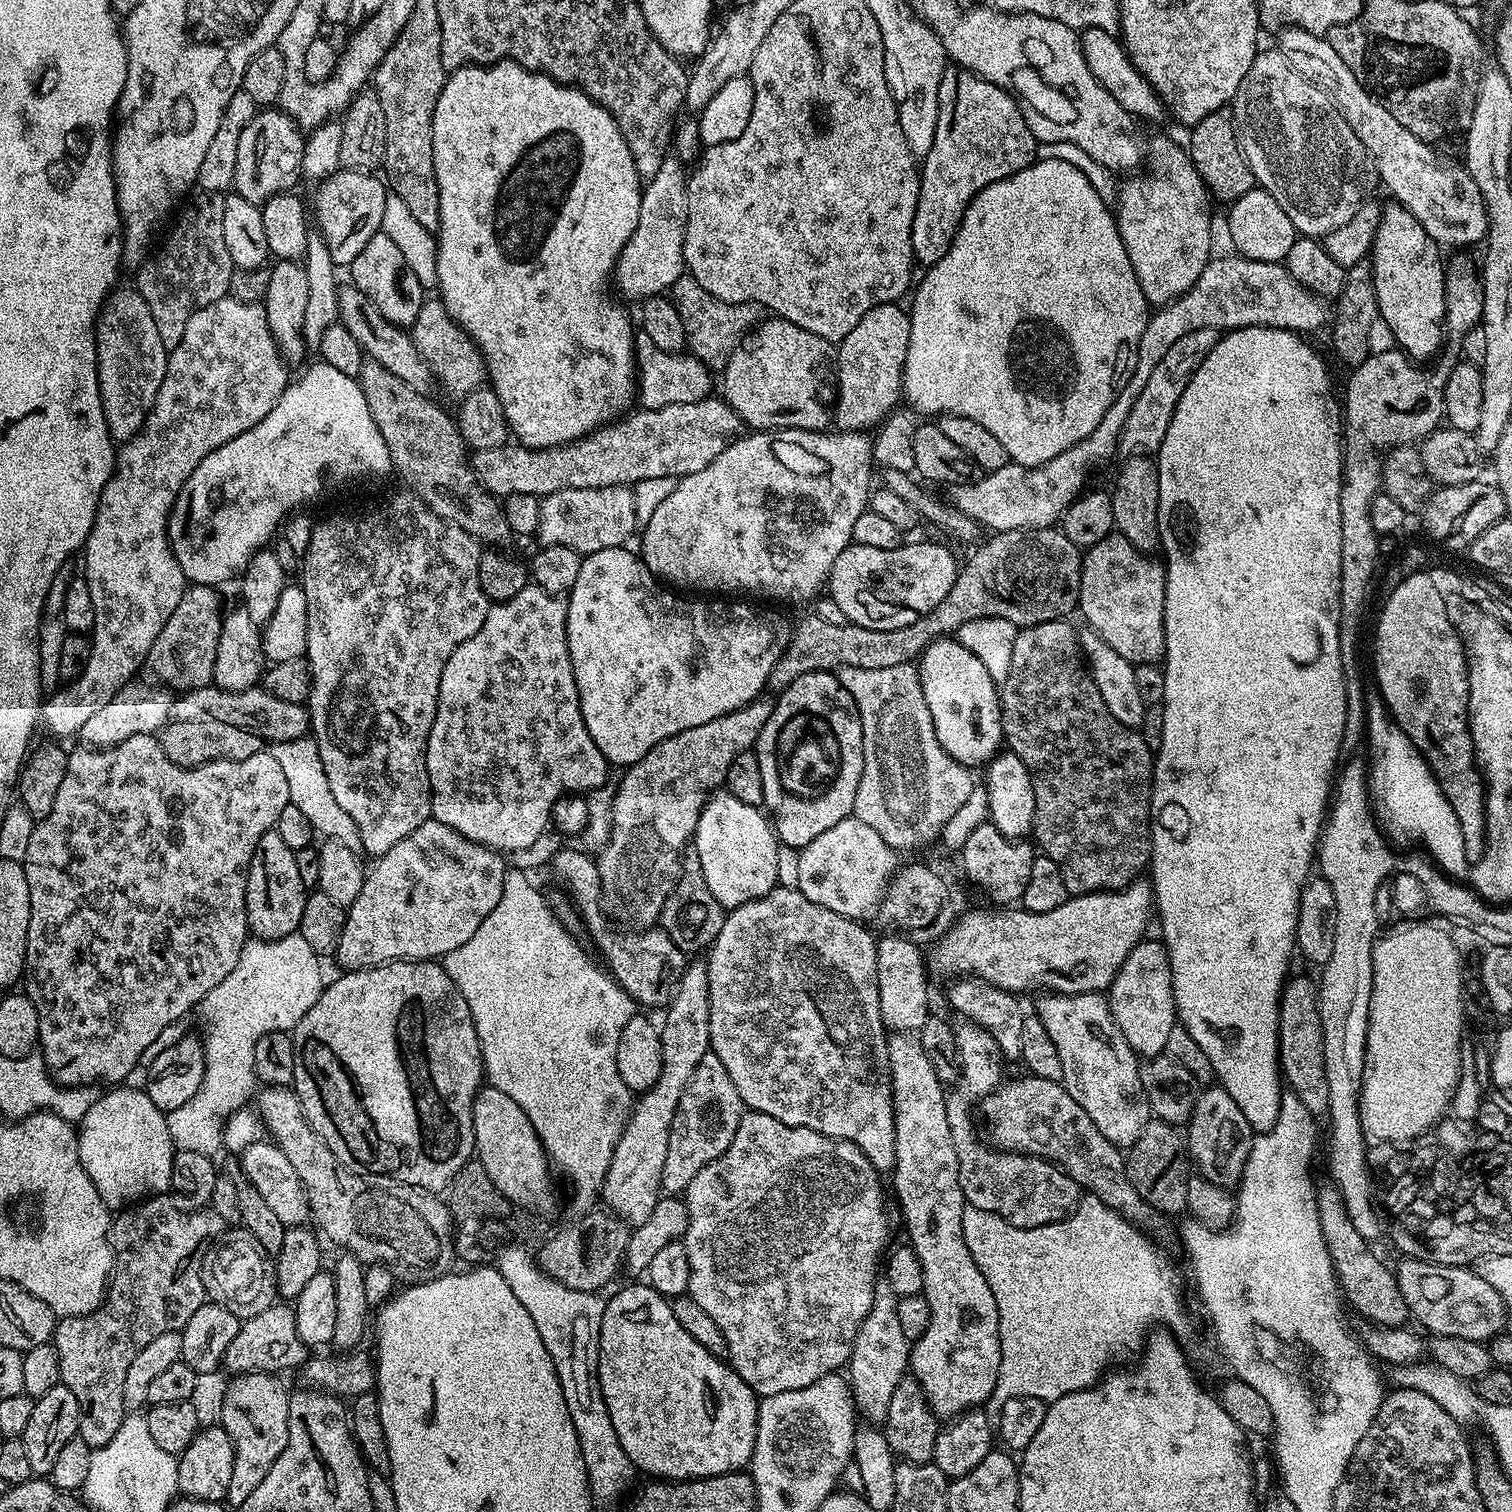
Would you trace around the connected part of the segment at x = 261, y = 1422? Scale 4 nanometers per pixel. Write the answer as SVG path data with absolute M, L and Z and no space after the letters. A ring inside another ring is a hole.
M245 1372L233 1375L231 1379L224 1392L219 1423L234 1446L234 1470L230 1474L226 1500L235 1506L250 1498L254 1486L266 1478L278 1454L286 1450L289 1393L284 1392L283 1386L276 1381L279 1379L271 1372Z

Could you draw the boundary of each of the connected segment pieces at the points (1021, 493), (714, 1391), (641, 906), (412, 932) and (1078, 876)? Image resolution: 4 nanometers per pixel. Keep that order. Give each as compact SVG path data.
M1239 254L1231 255L1217 255L1209 260L1208 265L1198 274L1198 280L1194 282L1194 286L1190 286L1190 290L1186 290L1186 294L1182 294L1177 300L1171 300L1169 304L1157 307L1149 315L1146 330L1142 330L1142 338L1138 338L1138 354L1134 362L1134 374L1130 374L1126 386L1119 391L1118 396L1110 404L1110 408L1106 410L1098 426L1086 438L1075 443L1074 446L1068 447L1057 457L1050 459L1049 462L1039 464L1033 468L1009 462L1006 466L1002 466L1002 470L981 475L973 480L971 484L953 484L947 489L947 499L958 510L962 510L962 514L974 518L985 529L992 528L988 530L993 533L1009 532L1019 528L1053 527L1074 499L1083 493L1083 490L1087 487L1085 485L1086 478L1090 472L1106 463L1113 454L1117 453L1121 432L1125 428L1126 420L1130 416L1135 399L1142 394L1146 381L1150 379L1150 374L1154 371L1154 366L1158 366L1158 362L1162 362L1166 350L1170 350L1170 346L1174 346L1174 342L1178 342L1178 338L1190 334L1190 330L1198 330L1199 328L1235 330L1237 328L1253 328L1254 326L1288 328L1297 334L1309 334L1308 332L1318 331L1324 323L1324 327L1329 323L1330 308L1329 305L1328 308L1324 305L1327 304L1325 297L1316 296L1310 290L1306 290L1306 286L1302 286L1288 273L1283 263L1258 262Z
M632 1284L607 1297L600 1327L598 1378L610 1422L614 1422L614 1434L618 1434L618 1442L626 1450L633 1469L641 1468L652 1475L649 1477L664 1482L679 1482L749 1467L759 1416L756 1393L742 1382L731 1363L712 1356L702 1342L694 1342L682 1330L678 1318L674 1318L669 1297L657 1292L651 1284Z
M757 698L745 708L722 714L714 722L702 722L702 726L690 726L682 734L674 734L654 750L650 750L637 764L631 765L618 781L616 796L612 799L612 829L606 846L595 857L598 874L602 878L603 903L613 913L629 920L637 929L651 928L660 919L660 911L680 877L680 857L693 839L698 818L704 809L706 797L724 784L726 770L738 754L749 751L762 734L762 726L770 722L773 701Z
M431 818L422 822L422 826L418 826L418 830L414 830L409 836L402 838L402 842L390 846L390 850L386 850L386 854L375 857L373 864L376 865L373 868L371 865L367 869L358 898L354 898L354 902L346 909L342 938L336 947L334 959L341 964L341 969L355 970L358 968L374 968L377 964L387 964L390 960L435 961L437 958L443 958L446 954L458 950L458 946L462 946L465 942L470 942L470 938L474 938L474 930L478 930L478 926L482 926L482 922L486 922L486 914L490 914L490 910L494 910L494 906L498 906L498 898L502 898L502 886L506 875L504 860L505 857L501 853L473 840L468 840L462 834L458 834L458 830L454 830L442 822Z
M1067 619L1042 622L1038 626L1030 626L1017 631L1014 638L1014 654L1010 654L1010 674L999 685L1000 720L1003 732L1003 743L1018 758L1022 758L1022 766L1030 774L1030 782L1034 786L1034 822L1031 835L1036 836L1034 844L1043 855L1056 863L1062 870L1062 882L1066 882L1069 896L1085 896L1091 892L1116 892L1126 887L1141 875L1140 872L1149 867L1152 854L1152 770L1154 767L1153 749L1146 746L1143 735L1139 731L1127 728L1106 706L1098 686L1092 681L1092 673L1086 667L1082 655L1081 637L1076 637L1074 629L1068 625Z

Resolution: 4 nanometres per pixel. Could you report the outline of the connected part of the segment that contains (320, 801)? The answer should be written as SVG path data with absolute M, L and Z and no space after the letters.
M291 740L272 744L270 751L274 758L278 758L278 766L286 773L286 782L290 782L290 803L298 806L306 818L310 818L313 833L330 840L341 840L346 846L360 848L360 835L354 824L354 818L342 806L338 806L337 799L330 792L330 782L326 780L326 770L322 766L322 758L318 754L315 740Z

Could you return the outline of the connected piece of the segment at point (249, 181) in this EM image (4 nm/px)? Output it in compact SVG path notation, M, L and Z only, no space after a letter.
M268 106L257 111L256 117L242 130L242 139L238 141L238 158L234 165L234 182L232 188L235 195L246 198L246 202L254 202L263 206L274 194L291 192L302 180L302 154L304 153L304 142L306 136L296 123L291 120L279 107Z

